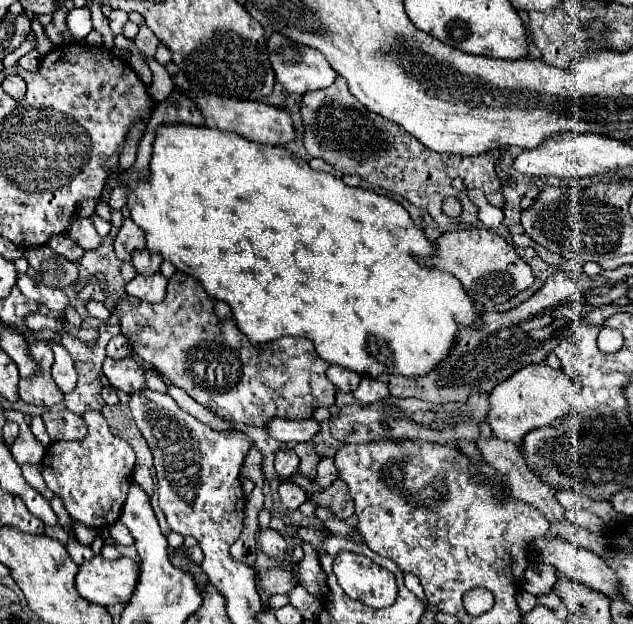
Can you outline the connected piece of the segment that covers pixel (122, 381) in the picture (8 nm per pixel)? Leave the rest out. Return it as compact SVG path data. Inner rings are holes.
M105 357L103 361L103 373L111 381L111 385L129 395L133 395L135 391L147 389L145 371L147 371L147 365L135 361L133 357L119 359L119 361Z

